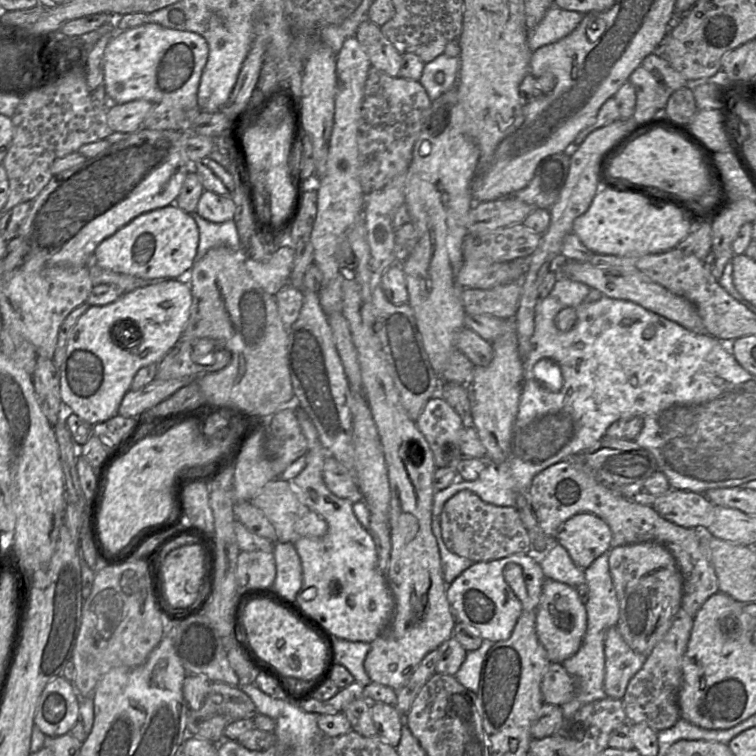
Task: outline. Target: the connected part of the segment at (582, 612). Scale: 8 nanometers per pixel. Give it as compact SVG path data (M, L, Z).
M546 578L536 608L536 634L550 663L562 664L580 648L587 629L587 613L577 588Z

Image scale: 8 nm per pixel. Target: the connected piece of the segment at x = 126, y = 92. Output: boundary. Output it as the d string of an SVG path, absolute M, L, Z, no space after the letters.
M147 22L117 31L103 59L104 86L111 104L134 100L166 103L184 110L190 123L199 115L197 91L208 58L208 45L197 33L166 28Z

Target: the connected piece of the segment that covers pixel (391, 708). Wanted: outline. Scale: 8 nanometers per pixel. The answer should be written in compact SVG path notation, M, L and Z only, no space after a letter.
M371 702L371 716L377 730L377 736L396 748L401 739L404 717L394 705L383 702Z

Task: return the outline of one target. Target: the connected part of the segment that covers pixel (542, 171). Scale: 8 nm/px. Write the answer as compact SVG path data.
M565 153L543 159L530 183L512 196L536 209L550 210L566 182L570 163L571 157Z

